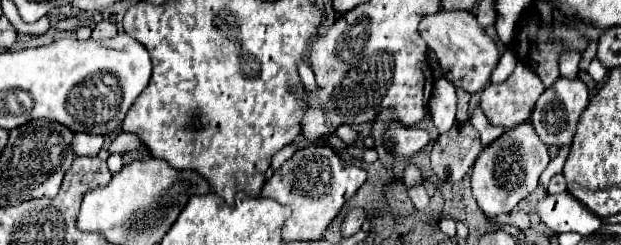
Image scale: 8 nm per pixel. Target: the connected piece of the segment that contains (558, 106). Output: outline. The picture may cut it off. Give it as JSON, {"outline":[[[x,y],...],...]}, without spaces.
{"outline":[[[559,78],[557,84],[553,84],[553,88],[547,88],[539,96],[539,100],[537,100],[535,108],[533,108],[533,114],[531,114],[533,128],[547,146],[561,148],[561,146],[565,146],[565,144],[569,144],[573,140],[577,120],[579,120],[579,116],[581,116],[581,112],[585,110],[587,104],[589,104],[589,90],[587,90],[583,80],[579,80],[579,78],[575,78],[575,80]]]}

